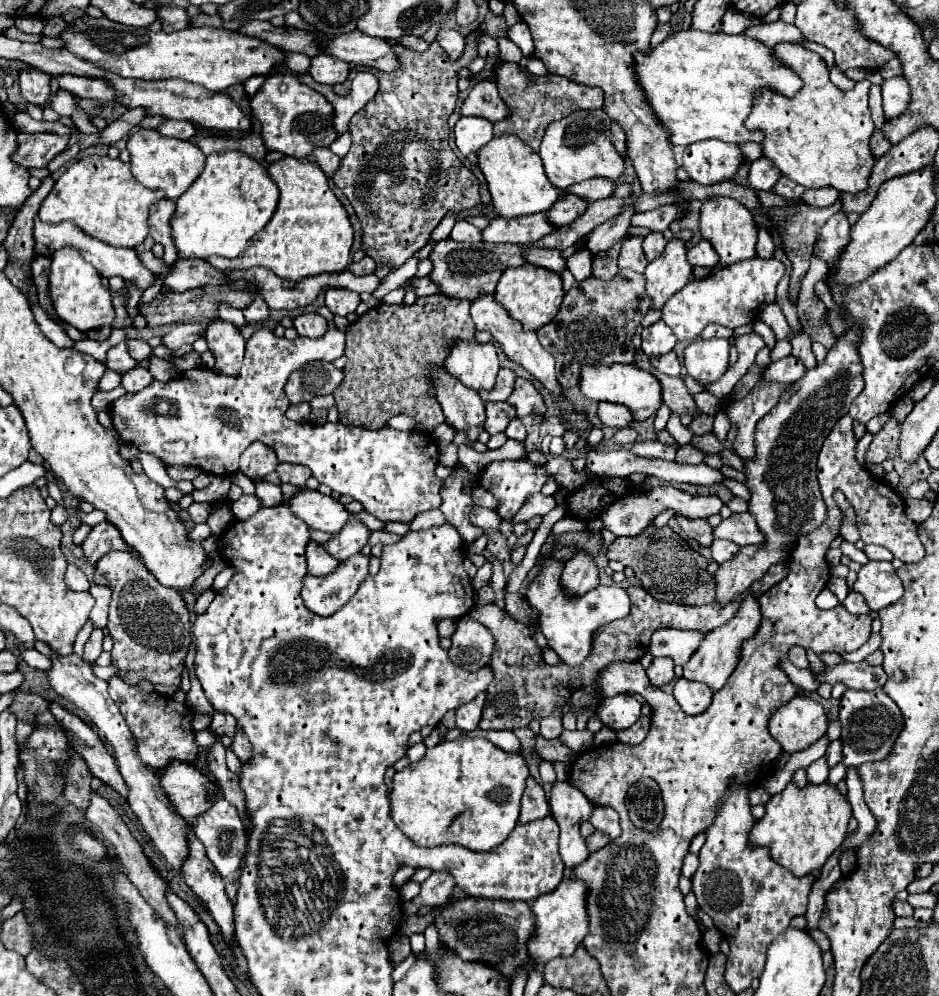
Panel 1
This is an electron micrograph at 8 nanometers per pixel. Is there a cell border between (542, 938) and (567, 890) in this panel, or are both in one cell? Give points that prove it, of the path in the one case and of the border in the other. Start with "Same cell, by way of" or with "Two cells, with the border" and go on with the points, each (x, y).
Same cell, by way of (558, 912)

